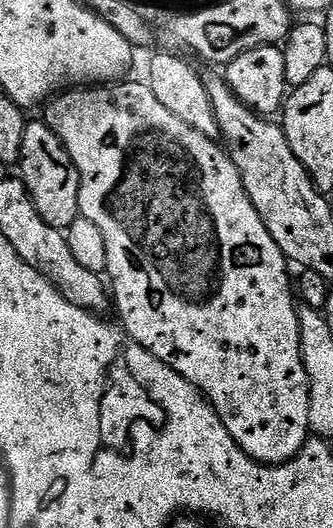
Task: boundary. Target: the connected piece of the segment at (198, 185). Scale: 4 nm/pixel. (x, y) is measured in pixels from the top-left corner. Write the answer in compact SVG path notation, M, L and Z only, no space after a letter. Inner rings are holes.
M131 80L111 83L106 87L75 87L64 91L46 106L45 114L47 126L61 139L65 151L69 151L69 159L73 159L79 172L80 214L89 219L89 223L101 227L101 236L105 238L106 276L113 294L114 312L119 312L118 324L130 340L145 347L154 357L161 359L161 363L173 367L177 375L185 378L206 397L217 411L221 423L225 423L229 435L233 435L233 439L252 459L262 465L280 465L296 457L309 439L309 379L301 355L299 310L293 292L293 277L287 274L289 262L283 256L281 247L273 243L273 235L269 235L265 223L261 223L261 215L257 215L257 207L253 207L241 183L241 175L231 161L230 152L218 140L207 138L201 131L194 130L173 115L151 85L149 87Z

